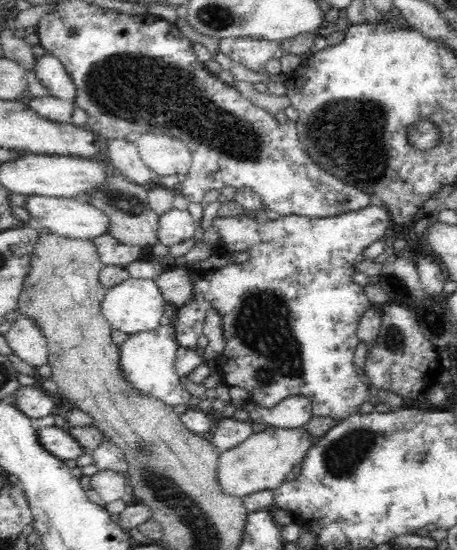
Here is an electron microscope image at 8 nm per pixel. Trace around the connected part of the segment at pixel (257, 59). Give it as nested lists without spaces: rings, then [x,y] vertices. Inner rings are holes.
[[[228,37],[219,41],[219,52],[252,71],[263,72],[264,65],[274,57],[280,44],[250,37]]]

